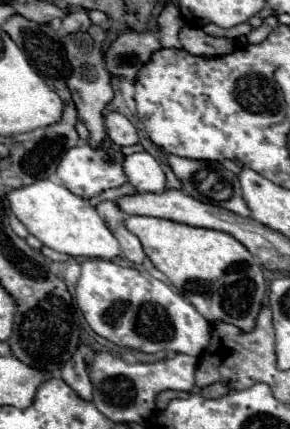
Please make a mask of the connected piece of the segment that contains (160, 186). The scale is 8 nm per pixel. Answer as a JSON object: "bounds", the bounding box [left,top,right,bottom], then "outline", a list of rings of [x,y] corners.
{"bounds":[123,154,165,192],"outline":[[[131,154],[123,162],[123,172],[127,180],[137,188],[137,192],[163,192],[165,190],[165,174],[157,160],[147,154]]]}

